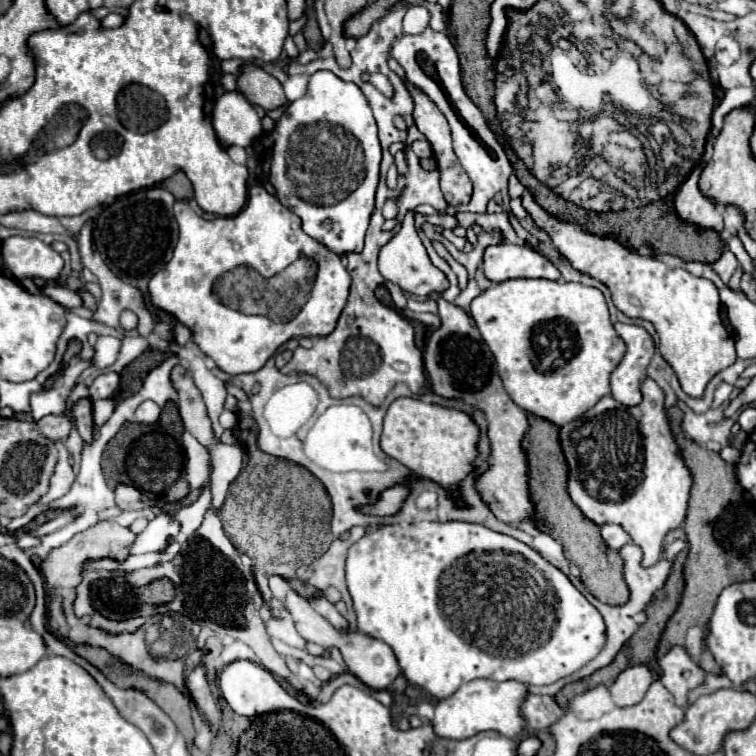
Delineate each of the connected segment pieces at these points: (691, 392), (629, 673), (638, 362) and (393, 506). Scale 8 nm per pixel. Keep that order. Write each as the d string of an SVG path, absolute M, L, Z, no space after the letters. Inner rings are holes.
M528 190L522 194L522 206L532 216L534 224L548 232L554 248L572 264L574 270L608 286L612 302L622 314L654 324L660 336L660 354L672 366L682 390L688 396L702 398L712 376L734 364L734 340L722 324L718 288L710 280L696 278L682 268L664 268L664 262L650 256L640 256L612 238L582 232L574 224L546 214L546 210L534 202L534 196Z
M638 664L626 668L610 686L610 694L616 706L626 708L638 704L644 694L648 692L648 686L652 684L652 672L648 666Z
M618 322L614 328L626 344L626 354L610 376L610 394L624 406L636 406L642 400L640 384L654 356L654 340L642 326Z
M394 486L388 488L386 492L382 492L380 500L374 506L366 506L362 508L362 512L370 512L370 514L378 514L378 516L388 516L388 514L396 514L402 506L402 502L406 500L408 490L404 486Z

